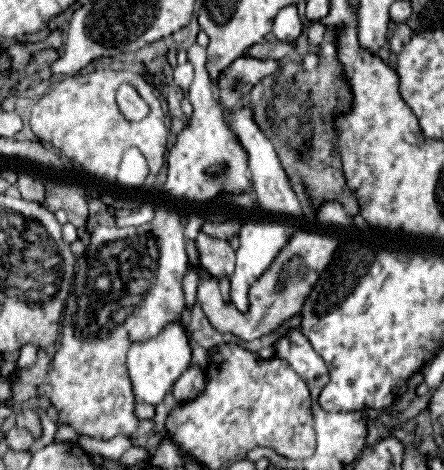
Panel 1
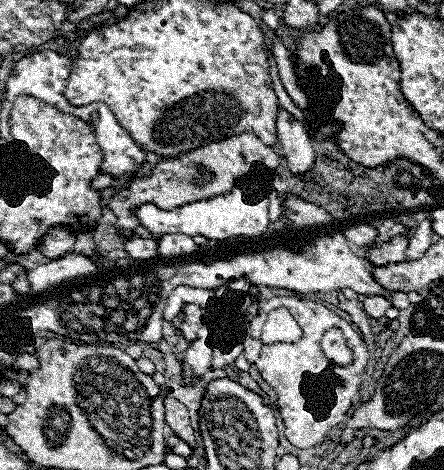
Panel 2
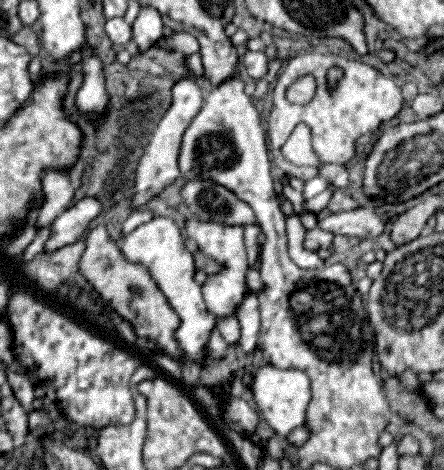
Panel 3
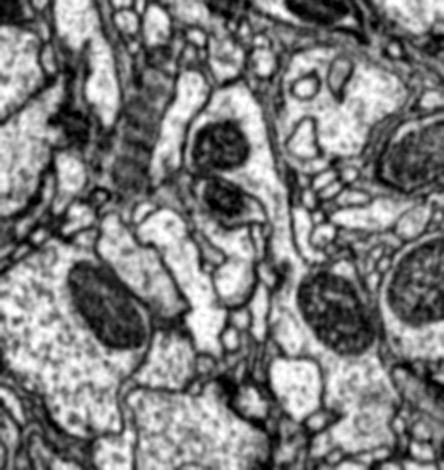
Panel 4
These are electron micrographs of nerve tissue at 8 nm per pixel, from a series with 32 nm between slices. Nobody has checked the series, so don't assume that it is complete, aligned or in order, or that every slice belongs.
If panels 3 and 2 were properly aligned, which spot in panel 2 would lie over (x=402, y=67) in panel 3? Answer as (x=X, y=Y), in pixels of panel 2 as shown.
(x=328, y=454)

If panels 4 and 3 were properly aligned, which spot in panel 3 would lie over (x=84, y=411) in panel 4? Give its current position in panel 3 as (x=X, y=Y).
(x=95, y=400)

